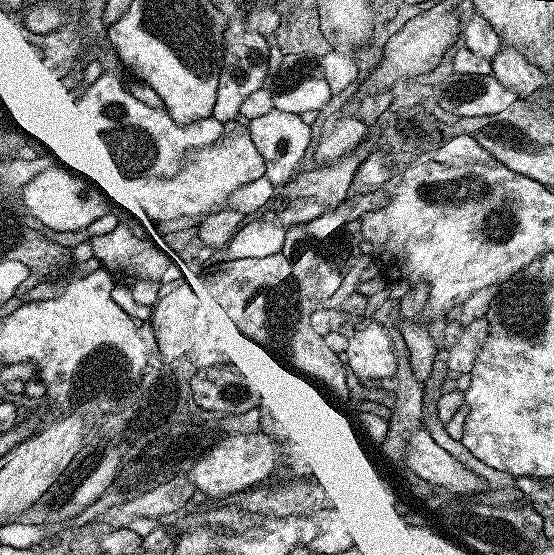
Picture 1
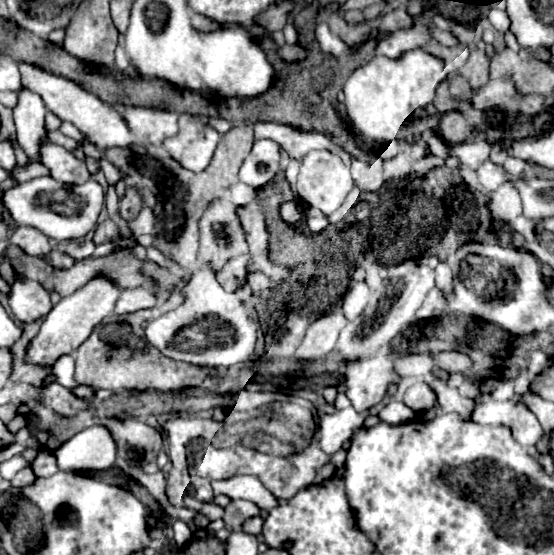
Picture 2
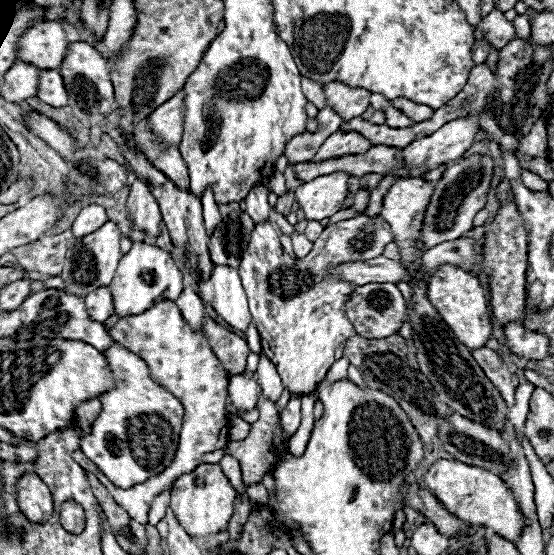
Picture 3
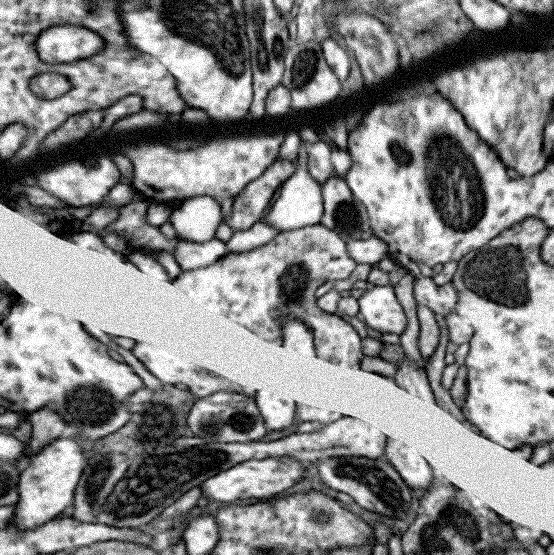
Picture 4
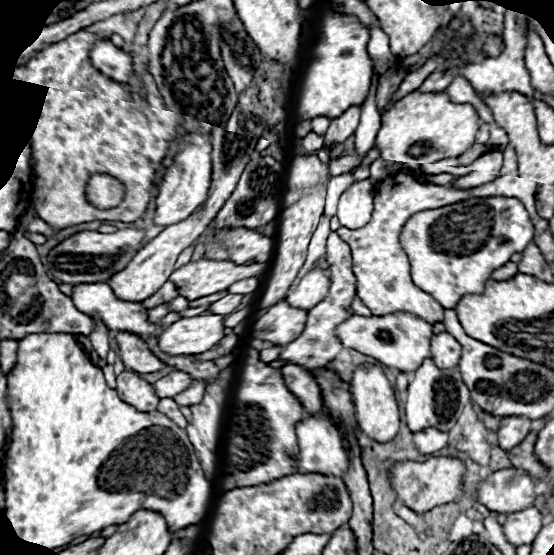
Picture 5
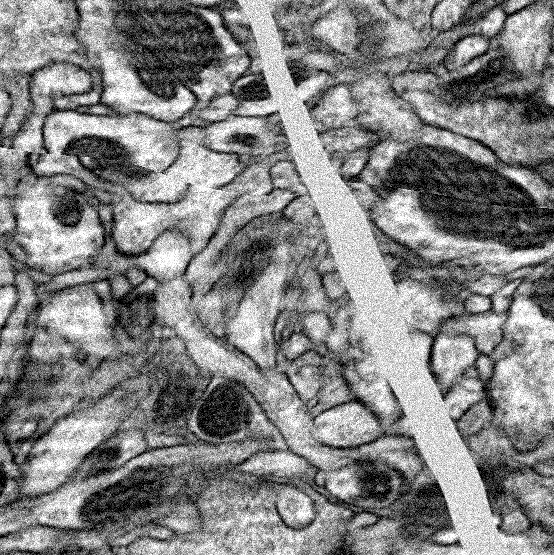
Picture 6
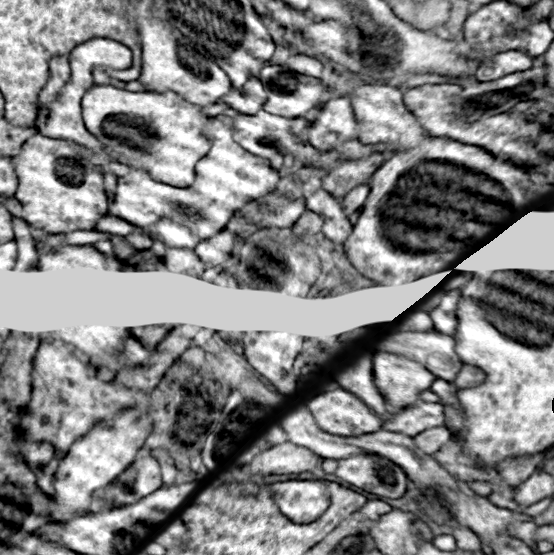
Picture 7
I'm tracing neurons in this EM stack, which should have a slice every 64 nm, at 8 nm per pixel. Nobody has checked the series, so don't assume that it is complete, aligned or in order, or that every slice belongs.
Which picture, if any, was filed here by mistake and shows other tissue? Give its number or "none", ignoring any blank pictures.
2

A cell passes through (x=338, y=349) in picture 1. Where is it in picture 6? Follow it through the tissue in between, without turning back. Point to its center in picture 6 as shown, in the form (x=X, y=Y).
(x=316, y=327)

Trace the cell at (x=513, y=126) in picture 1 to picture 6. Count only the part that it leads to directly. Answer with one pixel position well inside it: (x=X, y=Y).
(x=515, y=133)

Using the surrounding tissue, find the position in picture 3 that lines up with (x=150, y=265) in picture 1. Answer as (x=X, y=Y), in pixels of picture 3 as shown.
(x=271, y=414)

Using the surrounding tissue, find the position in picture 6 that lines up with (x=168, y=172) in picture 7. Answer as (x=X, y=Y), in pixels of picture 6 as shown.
(x=162, y=190)

